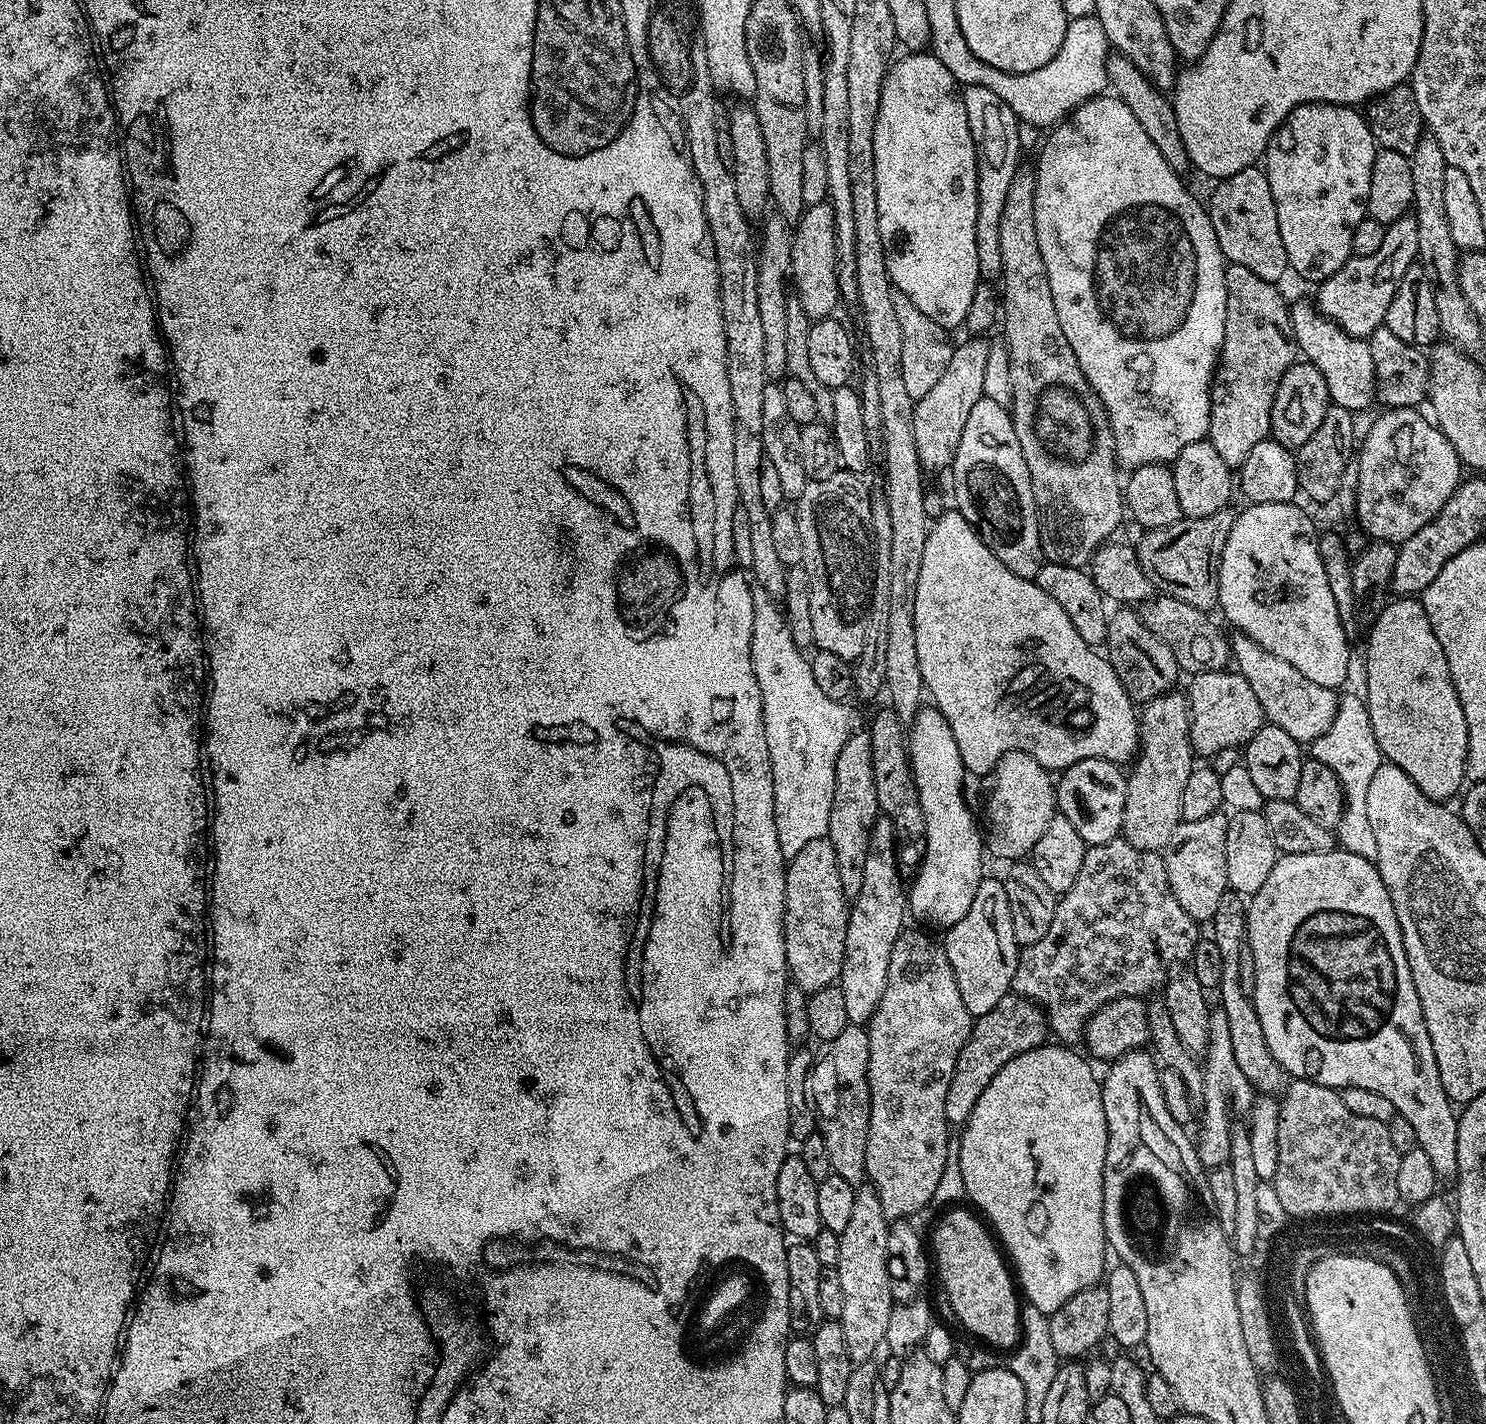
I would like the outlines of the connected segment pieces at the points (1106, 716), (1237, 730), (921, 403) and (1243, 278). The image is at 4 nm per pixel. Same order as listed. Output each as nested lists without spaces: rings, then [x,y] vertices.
[[[949,510],[931,521],[926,538],[926,551],[922,553],[922,571],[918,574],[918,594],[914,594],[914,646],[918,646],[918,670],[922,674],[922,682],[927,695],[932,696],[931,703],[950,722],[950,730],[954,730],[954,739],[958,742],[958,754],[962,754],[965,773],[984,778],[1008,751],[1024,751],[1032,755],[1049,770],[1063,770],[1082,762],[1086,758],[1109,760],[1117,766],[1127,765],[1135,761],[1140,747],[1140,721],[1134,701],[1122,686],[1118,674],[1114,674],[1112,663],[1107,655],[1100,656],[1093,645],[1082,642],[1082,634],[1074,630],[1074,622],[1066,615],[1066,610],[1036,584],[1035,579],[1027,580],[1014,570],[1010,570],[982,542],[976,529],[961,512]]]
[[[1235,670],[1197,672],[1189,680],[1192,681],[1189,682],[1188,688],[1186,687],[1188,721],[1190,722],[1188,733],[1190,734],[1193,753],[1197,757],[1210,758],[1218,750],[1226,750],[1227,748],[1239,749],[1241,746],[1248,744],[1250,738],[1254,738],[1254,734],[1258,734],[1258,730],[1266,722],[1264,711],[1262,710],[1262,702],[1258,702],[1250,682],[1246,682],[1246,678],[1242,678],[1239,672]]]
[[[968,338],[964,345],[953,347],[950,366],[946,366],[946,374],[938,378],[938,382],[926,395],[917,400],[914,410],[914,446],[918,450],[920,467],[947,469],[956,457],[958,442],[962,442],[962,430],[966,426],[966,418],[970,418],[970,410],[974,402],[984,396],[982,377],[986,371],[986,358],[990,347],[984,338]]]
[[[1228,264],[1225,267],[1226,274],[1226,334],[1222,338],[1222,350],[1220,351],[1220,359],[1216,366],[1216,371],[1212,377],[1212,409],[1210,410],[1210,426],[1206,439],[1214,446],[1214,450],[1218,450],[1218,454],[1222,457],[1222,462],[1226,462],[1226,466],[1233,470],[1238,470],[1242,466],[1242,462],[1246,462],[1250,449],[1258,446],[1258,442],[1269,439],[1272,430],[1272,407],[1274,406],[1274,394],[1278,390],[1278,382],[1282,382],[1282,374],[1286,374],[1286,370],[1291,364],[1297,363],[1298,349],[1289,333],[1292,331],[1292,318],[1290,315],[1289,301],[1284,301],[1284,296],[1279,292],[1276,284],[1266,282],[1262,278],[1258,278],[1258,274],[1246,270],[1246,266],[1238,266],[1237,264]]]

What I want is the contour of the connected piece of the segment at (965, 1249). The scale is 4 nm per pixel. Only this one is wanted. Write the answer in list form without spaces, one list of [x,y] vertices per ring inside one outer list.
[[[962,1207],[945,1211],[940,1225],[932,1232],[932,1240],[930,1236],[935,1275],[936,1272],[940,1275],[940,1284],[953,1314],[966,1331],[973,1332],[968,1334],[993,1349],[1012,1350],[1021,1337],[1022,1309],[1013,1273],[989,1225],[975,1211],[967,1212]]]

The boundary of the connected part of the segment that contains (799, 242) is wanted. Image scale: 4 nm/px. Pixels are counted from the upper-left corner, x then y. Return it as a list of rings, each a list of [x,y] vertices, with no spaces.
[[[810,204],[794,226],[792,237],[791,281],[796,282],[795,297],[811,320],[818,321],[833,315],[836,304],[841,303],[836,277],[836,235],[832,205]]]

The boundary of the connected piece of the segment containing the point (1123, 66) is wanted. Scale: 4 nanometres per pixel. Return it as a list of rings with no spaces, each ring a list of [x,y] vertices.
[[[1119,54],[1109,55],[1108,83],[1111,91],[1119,96],[1122,102],[1126,102],[1126,106],[1130,106],[1134,118],[1138,118],[1142,130],[1146,130],[1146,135],[1153,140],[1154,146],[1158,146],[1162,158],[1170,162],[1175,172],[1187,173],[1186,170],[1192,168],[1192,160],[1186,154],[1186,146],[1182,146],[1182,134],[1178,131],[1178,118],[1174,114],[1171,99],[1161,89],[1155,88],[1138,70],[1138,66],[1134,66],[1125,56]]]

